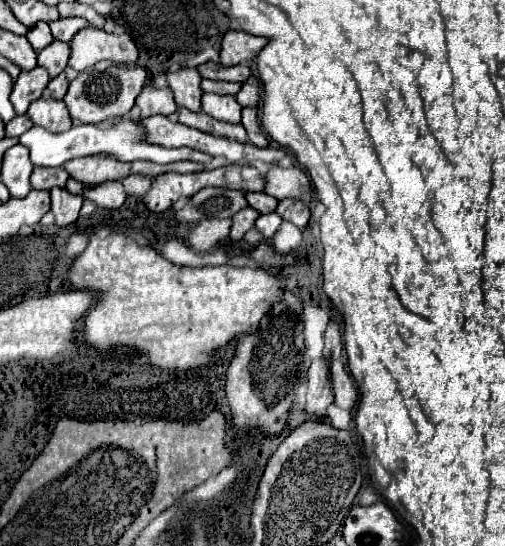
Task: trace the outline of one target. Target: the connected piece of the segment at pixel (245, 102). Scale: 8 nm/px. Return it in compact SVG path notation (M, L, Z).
M250 76L250 78L246 78L242 82L242 88L236 94L236 100L238 100L240 106L256 106L258 94L260 94L260 84L258 84L258 80L254 76Z

